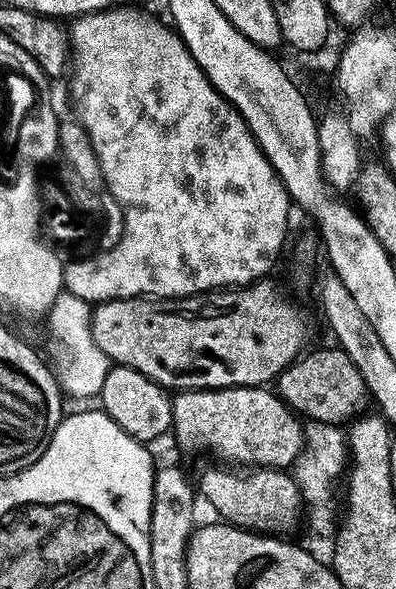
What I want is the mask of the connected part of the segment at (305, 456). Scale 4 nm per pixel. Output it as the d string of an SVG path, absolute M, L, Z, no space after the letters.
M307 420L304 424L304 449L292 463L293 484L301 494L307 507L306 527L301 544L303 554L314 564L331 566L335 555L336 532L338 528L338 511L334 501L334 483L340 473L345 472L348 463L348 446L345 430L336 424L320 423Z

